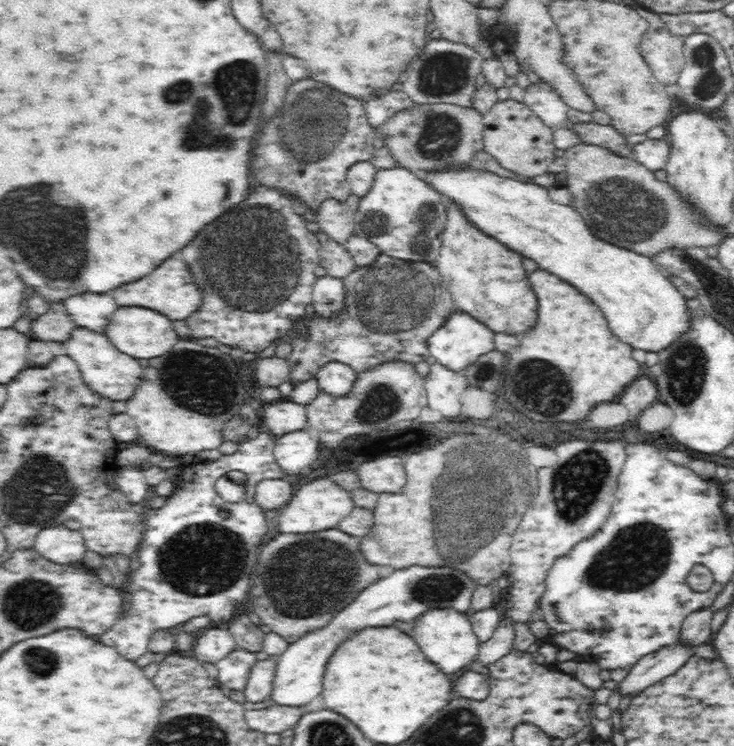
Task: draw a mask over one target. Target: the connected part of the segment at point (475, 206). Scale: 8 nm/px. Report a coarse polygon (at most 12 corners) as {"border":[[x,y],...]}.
{"border":[[416,172],[639,351],[693,331],[651,257],[606,244],[536,183]]}

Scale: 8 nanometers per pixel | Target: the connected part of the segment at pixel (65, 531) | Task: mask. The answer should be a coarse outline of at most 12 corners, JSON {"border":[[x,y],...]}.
{"border":[[45,528],[33,549],[54,564],[79,562],[82,533]]}

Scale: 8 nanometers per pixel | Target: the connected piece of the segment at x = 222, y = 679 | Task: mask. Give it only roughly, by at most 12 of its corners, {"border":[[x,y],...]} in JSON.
{"border":[[237,648],[215,664],[218,686],[244,691],[256,653]]}

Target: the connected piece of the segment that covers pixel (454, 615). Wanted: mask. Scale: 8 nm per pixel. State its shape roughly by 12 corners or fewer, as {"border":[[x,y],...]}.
{"border":[[432,609],[412,638],[442,674],[477,659],[478,641],[465,613]]}

